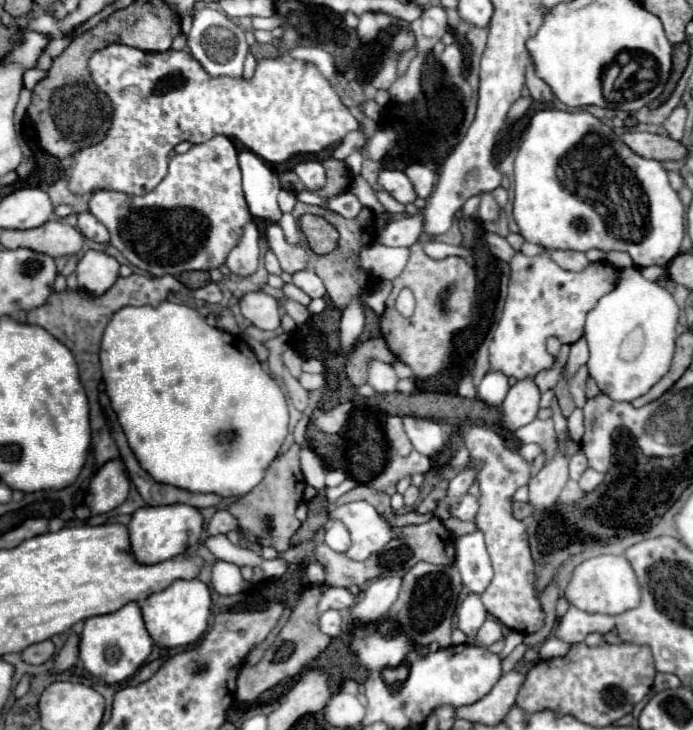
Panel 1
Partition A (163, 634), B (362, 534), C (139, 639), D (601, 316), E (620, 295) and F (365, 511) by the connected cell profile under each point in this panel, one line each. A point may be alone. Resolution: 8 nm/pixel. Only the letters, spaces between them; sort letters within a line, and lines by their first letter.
A
B F
C
D E

